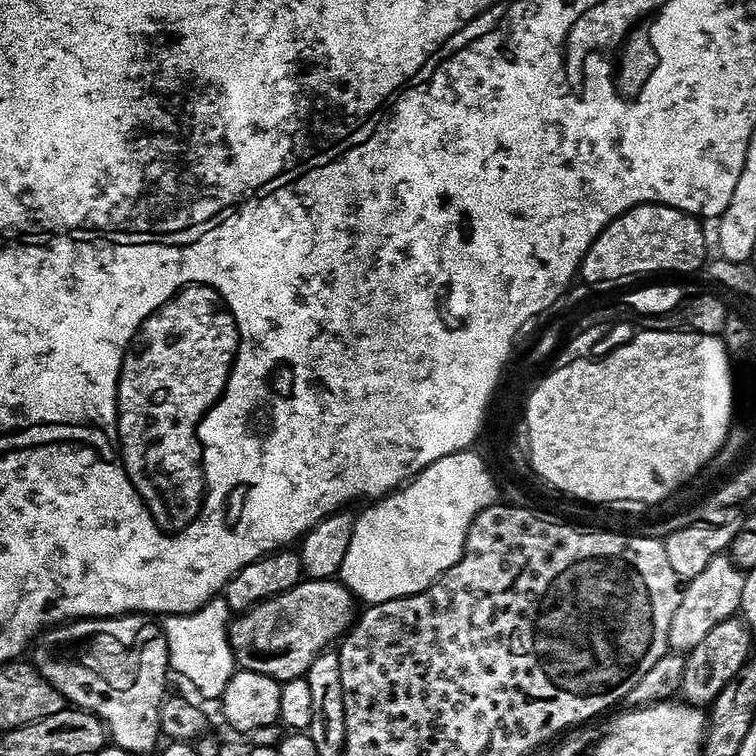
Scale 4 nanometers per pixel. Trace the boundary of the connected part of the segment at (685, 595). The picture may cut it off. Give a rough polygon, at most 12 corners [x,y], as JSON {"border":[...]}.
{"border":[[724,554],[681,591],[669,649],[686,654],[739,611],[745,573]]}

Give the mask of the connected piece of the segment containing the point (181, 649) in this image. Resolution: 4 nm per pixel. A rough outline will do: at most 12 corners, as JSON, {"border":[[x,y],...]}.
{"border":[[228,603],[163,617],[169,667],[220,699],[236,671]]}

